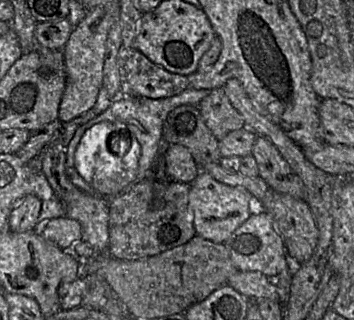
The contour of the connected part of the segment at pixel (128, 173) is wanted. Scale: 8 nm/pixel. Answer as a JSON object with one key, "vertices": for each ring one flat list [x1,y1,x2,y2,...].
{"vertices":[[187,88,178,95,152,99,146,97,120,96,115,98,112,104,103,113,83,124,76,131,76,135,70,142,67,151,66,168,74,166,75,150,86,130,100,122,111,122,116,127,116,131,110,135,110,140,106,142,106,150,120,160,120,169,116,172,116,186,118,191,123,192,149,175,156,161,164,151,163,126,172,110,181,105,199,106,199,103,210,94,208,89]]}

